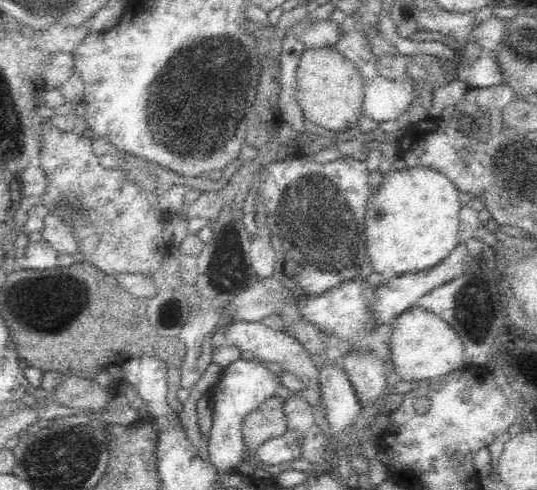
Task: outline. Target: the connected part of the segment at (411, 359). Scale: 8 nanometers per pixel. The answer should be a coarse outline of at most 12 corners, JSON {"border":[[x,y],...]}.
{"border":[[418,305],[387,331],[393,375],[437,381],[464,363],[455,330]]}

